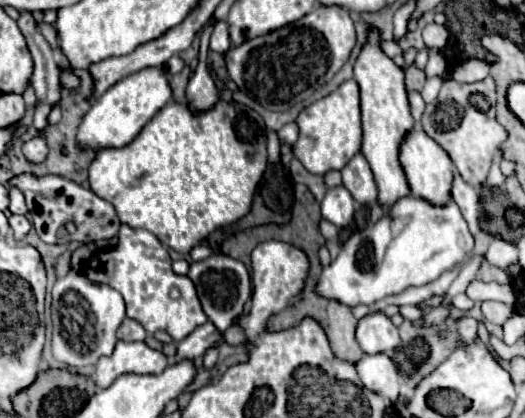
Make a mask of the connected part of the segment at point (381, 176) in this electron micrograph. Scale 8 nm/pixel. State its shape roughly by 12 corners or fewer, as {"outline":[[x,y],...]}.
{"outline":[[371,32],[355,62],[361,152],[379,204],[411,194],[399,146],[415,128],[405,76]]}

